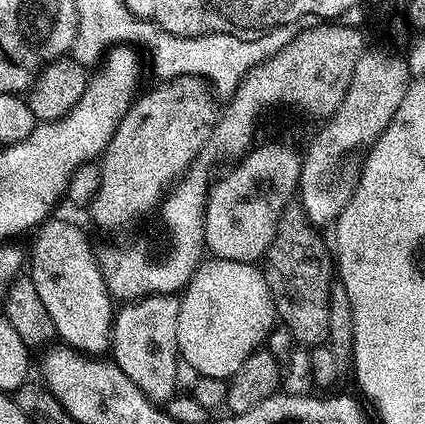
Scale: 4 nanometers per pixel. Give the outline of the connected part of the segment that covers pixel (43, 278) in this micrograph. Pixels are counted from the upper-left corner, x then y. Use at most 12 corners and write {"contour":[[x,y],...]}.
{"contour":[[74,222],[42,223],[32,281],[71,350],[112,346],[115,299]]}

